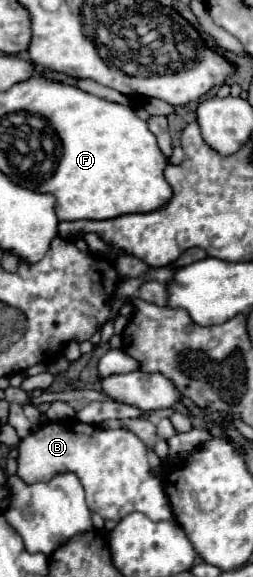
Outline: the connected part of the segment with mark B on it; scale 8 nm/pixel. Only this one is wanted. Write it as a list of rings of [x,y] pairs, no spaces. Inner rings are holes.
[[[67,419],[41,425],[21,439],[17,447],[17,475],[25,483],[51,481],[59,473],[73,473],[79,477],[89,497],[89,509],[103,519],[121,521],[129,513],[139,511],[153,521],[175,521],[161,479],[155,479],[151,469],[137,469],[137,435],[125,427],[103,429]],[[117,461],[123,469],[117,469]]]

